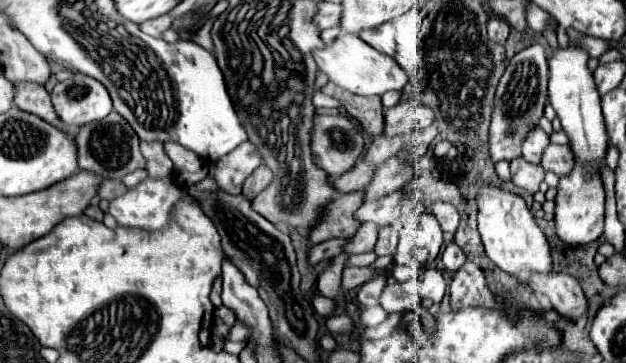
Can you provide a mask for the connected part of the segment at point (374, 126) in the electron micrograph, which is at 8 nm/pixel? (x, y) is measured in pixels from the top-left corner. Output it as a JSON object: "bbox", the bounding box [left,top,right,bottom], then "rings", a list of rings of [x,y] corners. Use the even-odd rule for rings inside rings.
{"bbox":[322,83,384,137],"rings":[[[328,83],[326,87],[322,87],[324,93],[332,95],[334,99],[340,101],[340,105],[346,109],[346,113],[350,117],[354,117],[356,121],[360,121],[364,133],[378,137],[384,131],[384,107],[380,97],[358,97],[354,93],[348,93],[340,87],[336,87],[334,83]]]}

